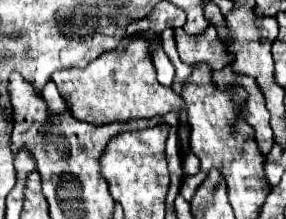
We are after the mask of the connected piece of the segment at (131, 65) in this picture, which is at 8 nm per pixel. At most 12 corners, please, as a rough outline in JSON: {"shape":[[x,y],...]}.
{"shape":[[147,41],[53,73],[79,121],[149,119],[187,105],[155,79]]}

